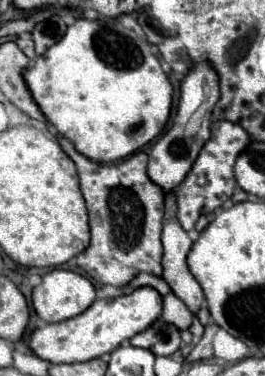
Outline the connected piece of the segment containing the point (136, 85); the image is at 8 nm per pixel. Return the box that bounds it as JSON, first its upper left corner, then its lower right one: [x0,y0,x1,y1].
[22,19,174,163]

